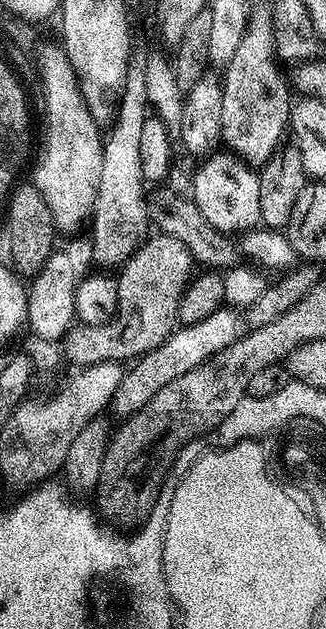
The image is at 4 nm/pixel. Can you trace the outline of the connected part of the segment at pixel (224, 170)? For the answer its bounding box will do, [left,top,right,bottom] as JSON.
[194,151,262,235]

